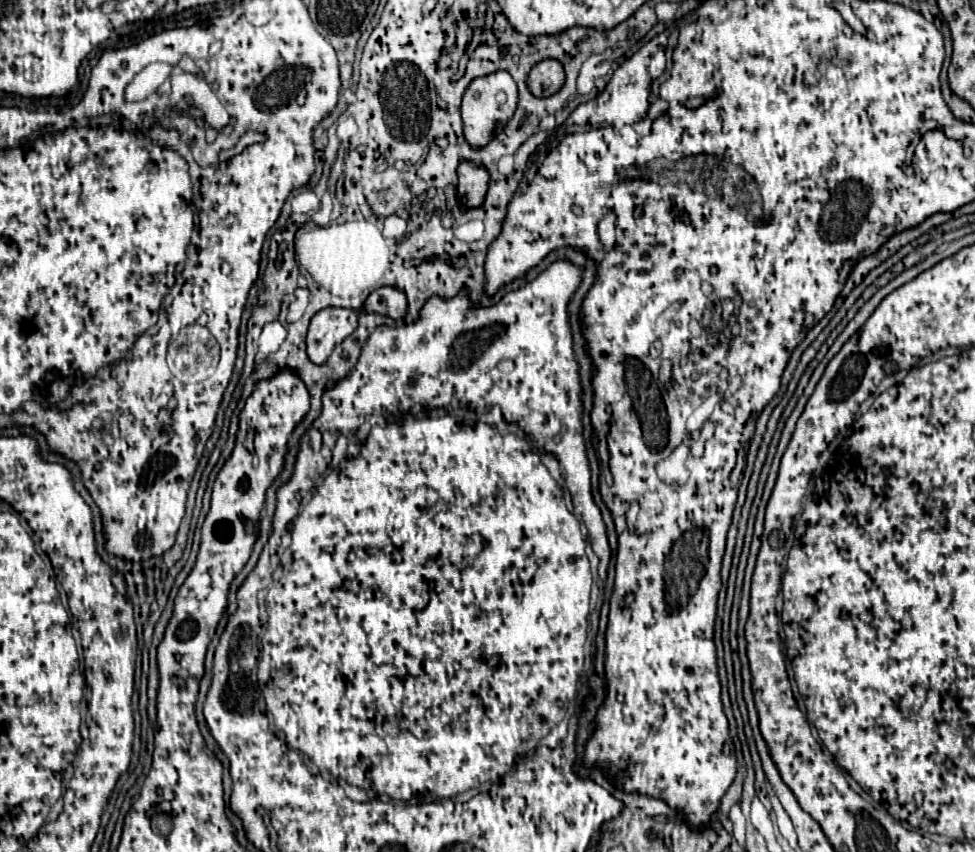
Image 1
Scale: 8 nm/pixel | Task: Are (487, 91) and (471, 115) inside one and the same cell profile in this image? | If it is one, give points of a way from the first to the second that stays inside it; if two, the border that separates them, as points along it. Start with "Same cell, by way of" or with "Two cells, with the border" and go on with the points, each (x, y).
Same cell, by way of (483, 103)

